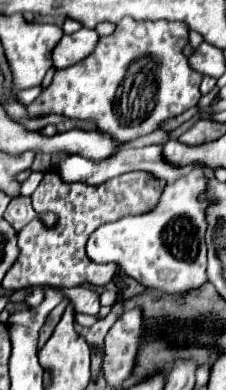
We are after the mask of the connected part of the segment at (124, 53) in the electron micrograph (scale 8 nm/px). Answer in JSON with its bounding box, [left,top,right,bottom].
[27,17,203,141]

